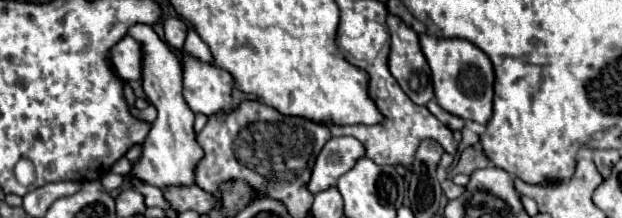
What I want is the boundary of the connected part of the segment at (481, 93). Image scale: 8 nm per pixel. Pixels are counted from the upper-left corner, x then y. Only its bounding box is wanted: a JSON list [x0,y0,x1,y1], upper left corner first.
[418,33,494,125]

